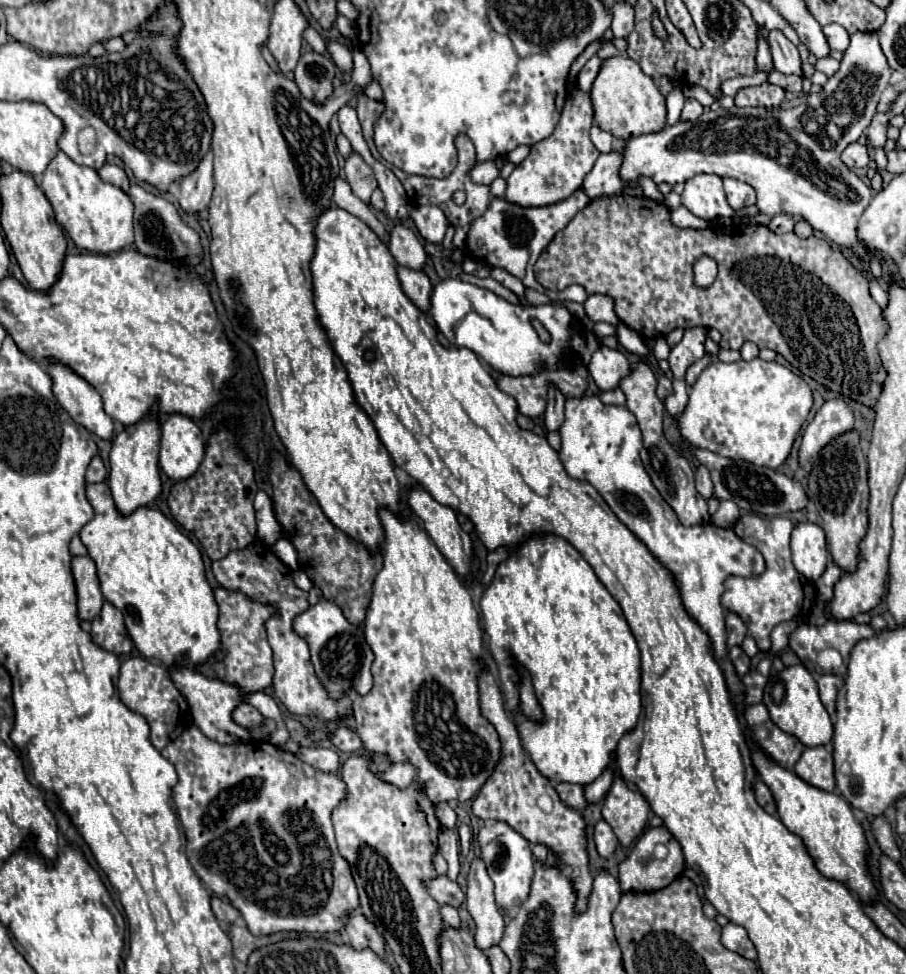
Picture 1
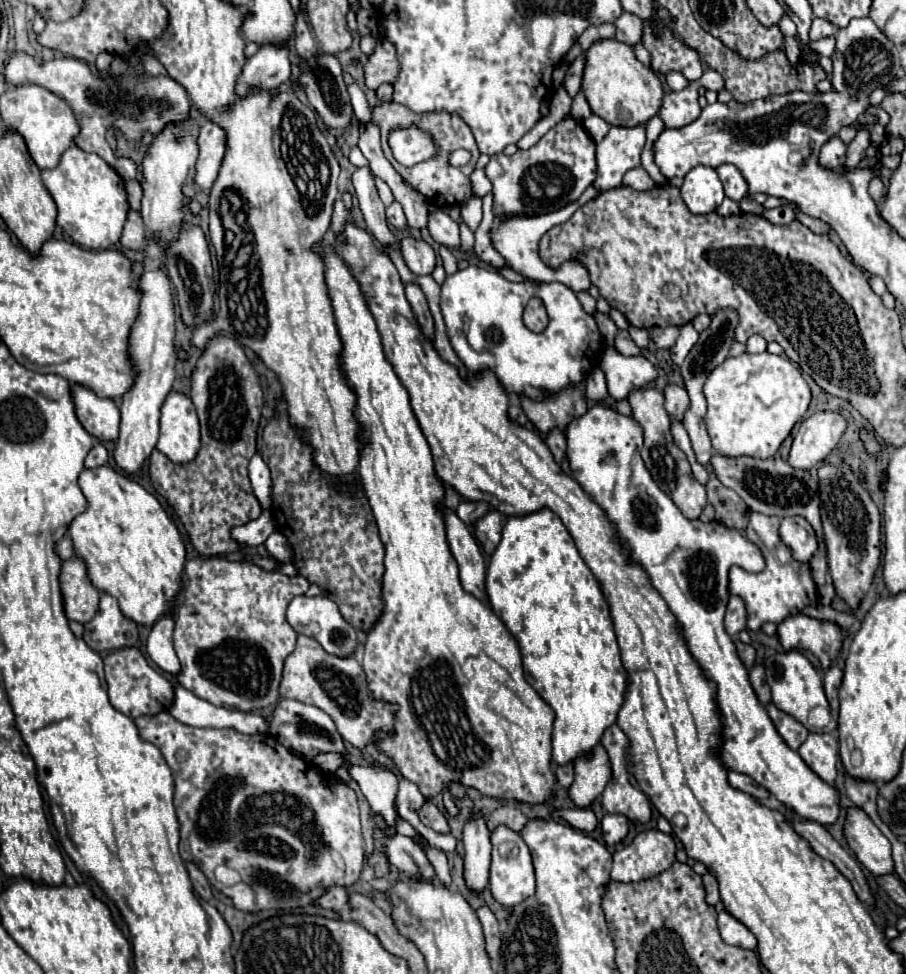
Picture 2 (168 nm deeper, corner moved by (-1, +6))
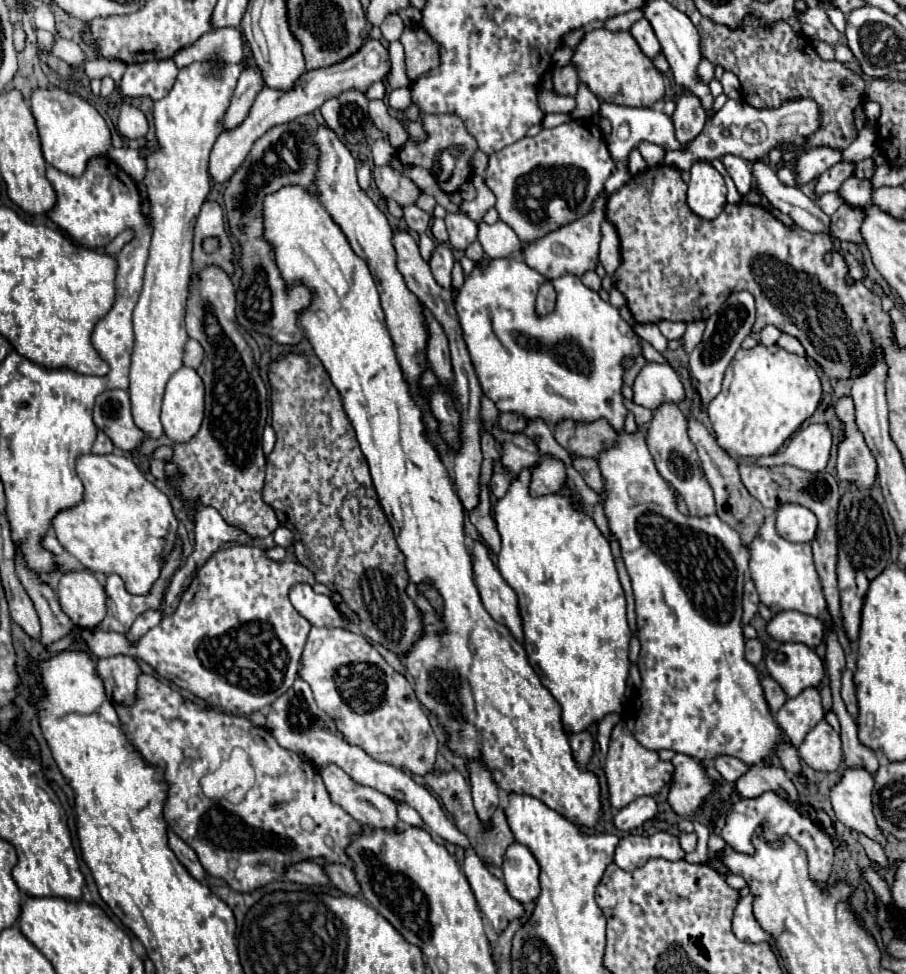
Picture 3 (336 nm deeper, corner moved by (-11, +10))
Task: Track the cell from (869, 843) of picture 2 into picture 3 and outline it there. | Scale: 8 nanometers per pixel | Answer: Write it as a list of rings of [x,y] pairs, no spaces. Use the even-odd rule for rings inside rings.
[[[846,769],[840,783],[830,791],[830,799],[840,823],[886,847],[886,835],[880,833],[872,811],[872,789],[874,781],[866,769]]]

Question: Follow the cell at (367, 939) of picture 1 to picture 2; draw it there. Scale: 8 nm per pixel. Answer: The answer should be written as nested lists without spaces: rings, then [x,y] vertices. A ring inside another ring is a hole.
[[[328,887],[324,893],[316,899],[324,909],[332,911],[342,911],[342,905],[346,905],[346,889],[344,887]]]

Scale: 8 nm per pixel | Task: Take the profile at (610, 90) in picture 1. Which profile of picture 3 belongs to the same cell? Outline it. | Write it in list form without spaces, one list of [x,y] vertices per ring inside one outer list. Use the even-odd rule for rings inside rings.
[[[594,29],[584,35],[582,43],[574,49],[572,63],[578,69],[582,83],[600,99],[624,107],[652,107],[656,101],[664,99],[664,77],[654,67],[652,59],[644,57],[636,39],[628,31],[608,31]]]

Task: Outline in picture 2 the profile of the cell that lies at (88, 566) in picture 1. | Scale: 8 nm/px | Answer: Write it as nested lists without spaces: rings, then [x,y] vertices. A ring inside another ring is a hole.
[[[72,557],[62,563],[60,571],[60,591],[64,613],[70,621],[88,623],[98,611],[98,589],[90,583],[86,575],[86,565],[82,559]]]

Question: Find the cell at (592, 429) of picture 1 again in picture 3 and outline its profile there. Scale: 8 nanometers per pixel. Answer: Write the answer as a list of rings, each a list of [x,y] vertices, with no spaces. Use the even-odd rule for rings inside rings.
[[[624,429],[618,431],[616,445],[600,451],[596,461],[600,467],[602,479],[604,479],[604,497],[606,497],[604,513],[606,513],[612,535],[620,543],[622,559],[626,563],[626,569],[628,569],[628,575],[632,581],[632,589],[634,589],[634,599],[636,599],[636,627],[638,627],[638,639],[640,639],[638,667],[640,667],[640,675],[642,675],[642,687],[640,687],[638,699],[624,713],[624,721],[626,721],[628,729],[638,739],[638,743],[650,751],[672,749],[676,753],[690,755],[706,765],[710,765],[720,755],[738,757],[746,765],[760,765],[760,761],[772,761],[772,765],[780,765],[780,759],[776,757],[776,745],[782,745],[784,741],[788,741],[788,737],[784,737],[784,731],[780,729],[780,725],[776,725],[776,719],[774,719],[772,711],[768,709],[768,703],[764,701],[764,689],[760,689],[760,679],[758,679],[756,667],[752,663],[748,663],[744,657],[744,635],[742,635],[742,623],[740,623],[740,619],[742,619],[742,577],[748,569],[750,549],[740,541],[740,535],[728,523],[720,521],[716,515],[696,521],[678,511],[676,495],[668,487],[668,483],[660,477],[660,473],[656,471],[652,455],[646,445],[646,437],[640,429],[634,433],[626,433]]]

